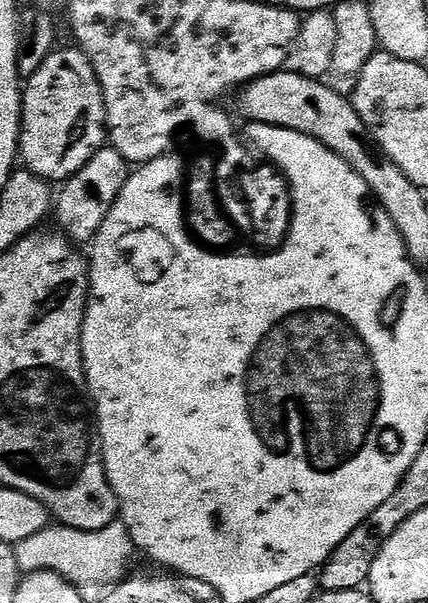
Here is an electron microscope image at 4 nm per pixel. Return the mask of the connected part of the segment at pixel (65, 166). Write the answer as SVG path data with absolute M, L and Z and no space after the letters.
M77 47L67 52L55 50L25 81L22 94L22 131L18 133L20 160L25 171L47 182L65 182L76 175L86 163L107 143L106 107L102 101L102 87L89 71L90 59Z

